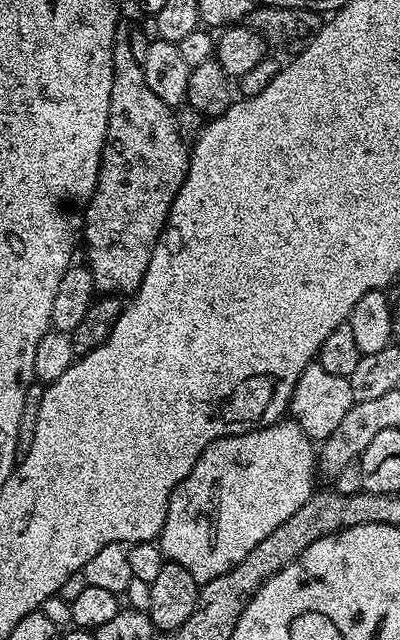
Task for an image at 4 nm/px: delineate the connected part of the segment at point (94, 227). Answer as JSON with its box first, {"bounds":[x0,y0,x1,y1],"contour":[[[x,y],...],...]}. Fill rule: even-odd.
{"bounds":[84,24,190,296],"contour":[[[122,24],[114,37],[108,132],[94,195],[84,215],[84,262],[92,272],[95,291],[102,296],[130,296],[140,288],[152,248],[156,248],[190,167],[190,150],[178,131],[175,111],[148,88],[142,64],[132,56],[130,32],[131,27]]]}

